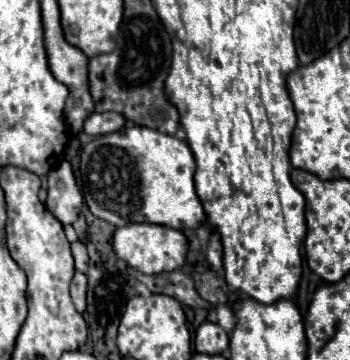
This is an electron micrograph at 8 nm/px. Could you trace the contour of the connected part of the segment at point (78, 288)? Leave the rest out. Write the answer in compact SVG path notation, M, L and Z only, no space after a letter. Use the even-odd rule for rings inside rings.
M75 273L73 281L71 281L71 297L73 297L73 303L79 313L83 313L87 307L85 293L87 293L87 277L83 273Z

